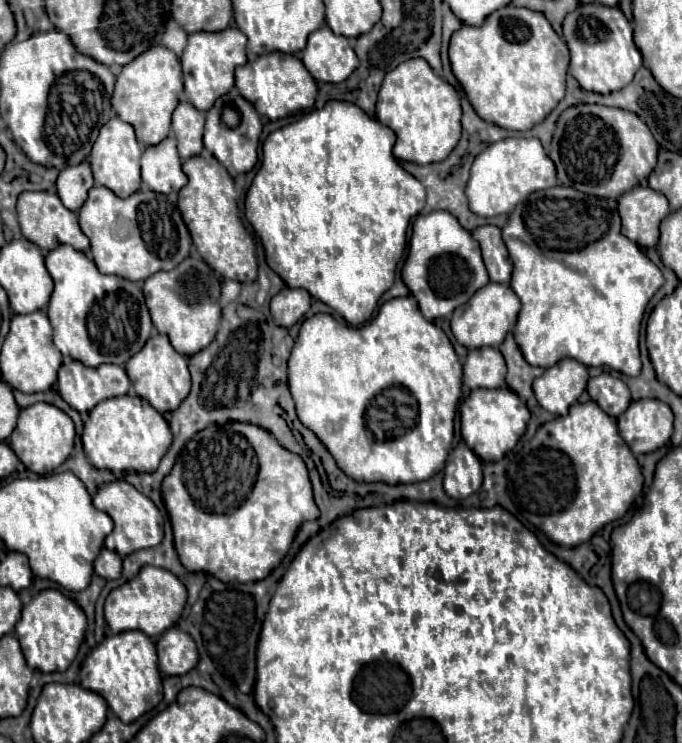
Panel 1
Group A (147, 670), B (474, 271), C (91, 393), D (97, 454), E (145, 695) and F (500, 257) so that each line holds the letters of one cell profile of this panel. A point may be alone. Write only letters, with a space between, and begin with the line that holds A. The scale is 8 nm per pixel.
A E
B
C
D
F

